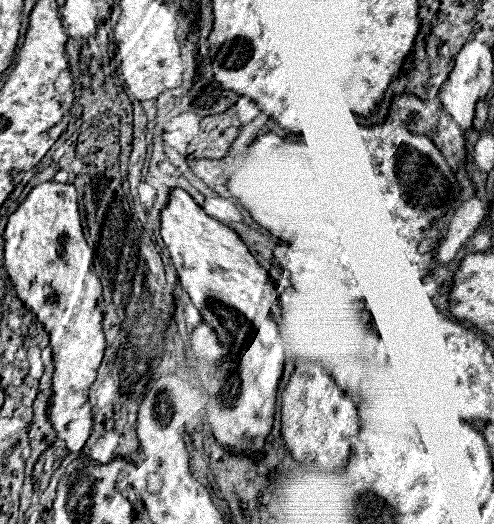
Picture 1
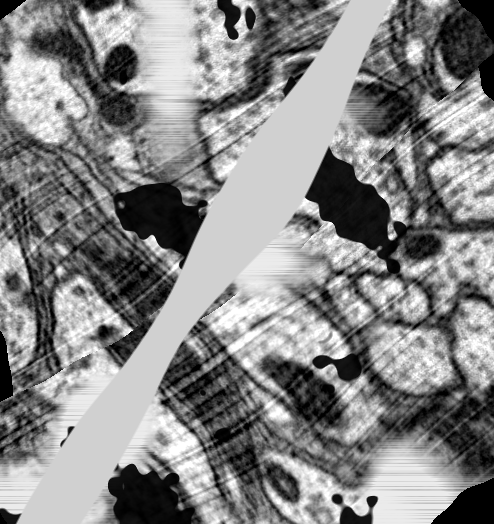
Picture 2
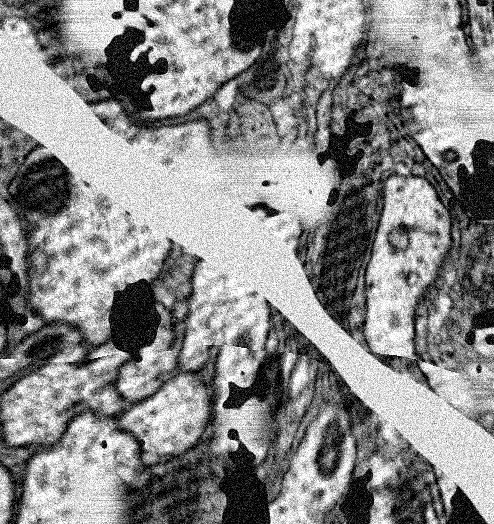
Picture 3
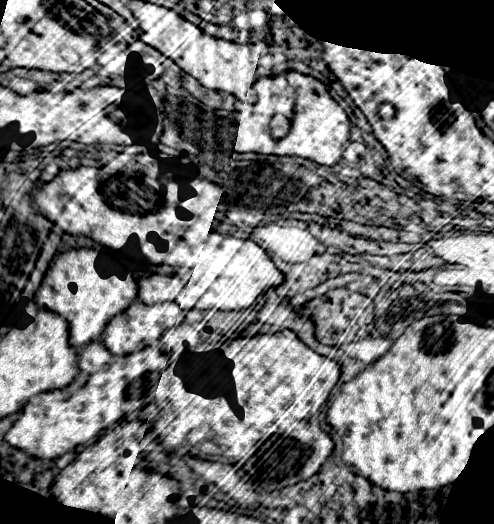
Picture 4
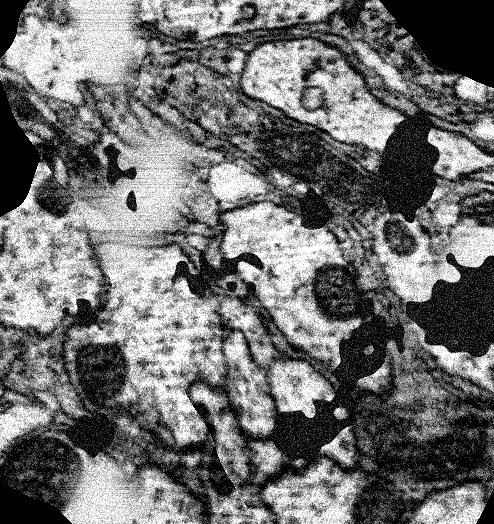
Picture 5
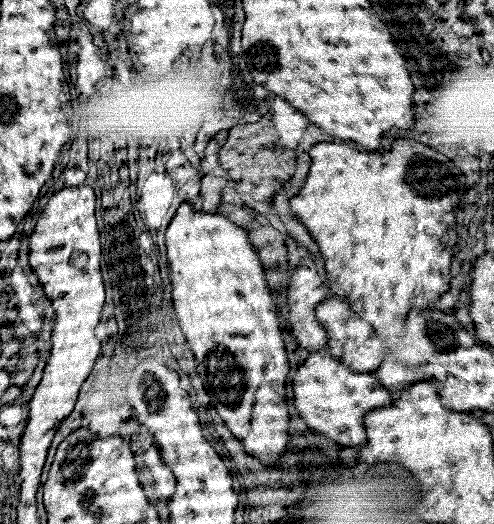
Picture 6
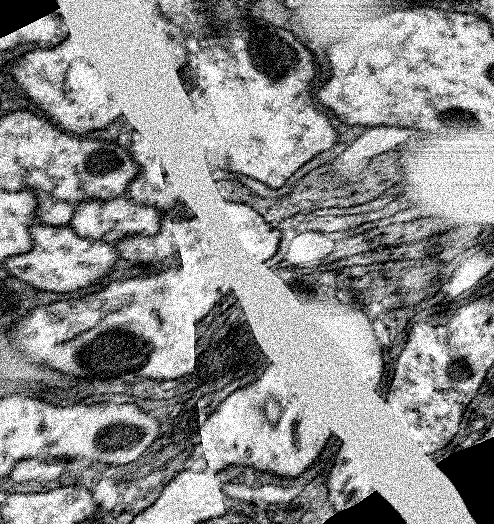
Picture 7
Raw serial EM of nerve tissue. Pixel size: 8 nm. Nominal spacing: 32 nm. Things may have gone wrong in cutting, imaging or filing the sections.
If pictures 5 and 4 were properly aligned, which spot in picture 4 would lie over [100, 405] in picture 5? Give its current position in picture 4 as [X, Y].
[258, 480]

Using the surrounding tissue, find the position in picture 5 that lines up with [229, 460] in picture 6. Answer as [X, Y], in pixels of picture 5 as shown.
[409, 340]

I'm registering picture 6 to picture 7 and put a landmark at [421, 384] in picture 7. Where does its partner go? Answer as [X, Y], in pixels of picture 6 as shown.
[19, 161]

